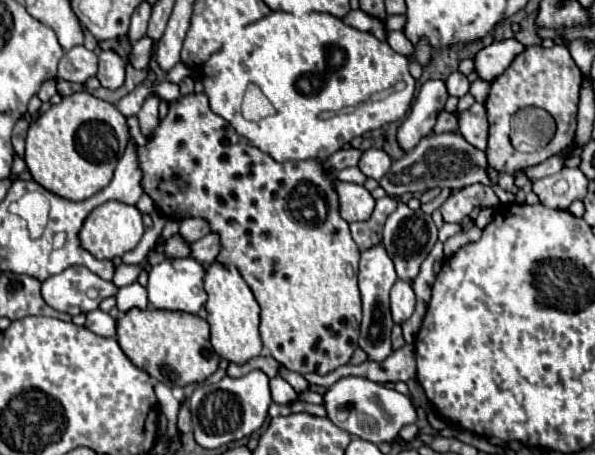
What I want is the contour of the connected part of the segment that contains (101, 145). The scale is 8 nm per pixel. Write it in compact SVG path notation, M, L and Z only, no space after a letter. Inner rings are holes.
M74 92L64 96L60 104L54 104L30 126L26 138L26 166L32 178L48 192L80 202L110 184L128 142L126 118L114 104L90 92Z

